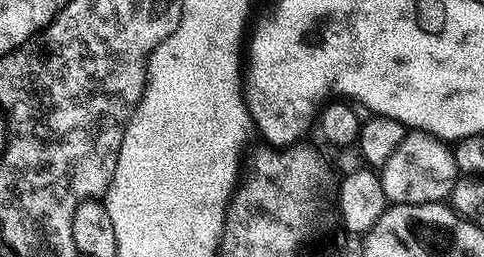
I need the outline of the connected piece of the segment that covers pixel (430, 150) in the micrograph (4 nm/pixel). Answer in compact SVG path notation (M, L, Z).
M407 132L404 143L388 163L380 167L380 176L387 202L396 205L412 203L445 202L454 191L454 183L460 174L456 167L453 148L447 142L433 137L430 133Z

